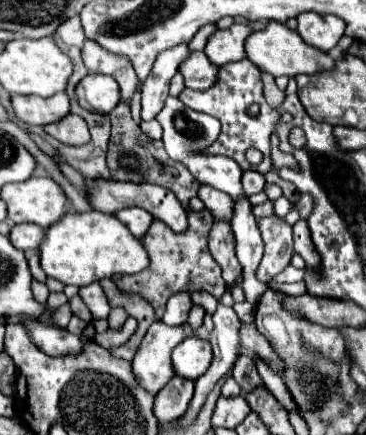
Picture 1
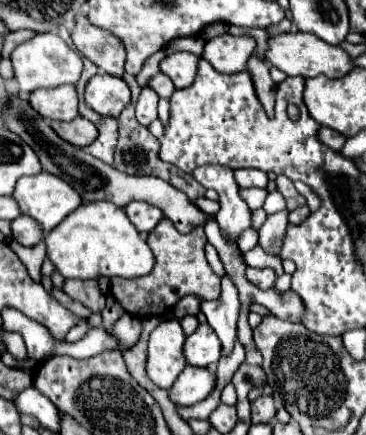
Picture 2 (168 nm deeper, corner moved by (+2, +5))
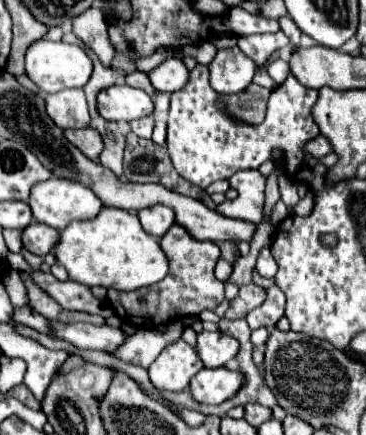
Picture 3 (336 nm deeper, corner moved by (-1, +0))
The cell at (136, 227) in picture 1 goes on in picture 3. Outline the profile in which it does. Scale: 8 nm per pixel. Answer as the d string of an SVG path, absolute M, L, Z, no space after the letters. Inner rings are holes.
M153 205L153 207L141 209L137 215L145 231L153 237L163 237L169 231L169 227L175 223L173 209L165 205Z

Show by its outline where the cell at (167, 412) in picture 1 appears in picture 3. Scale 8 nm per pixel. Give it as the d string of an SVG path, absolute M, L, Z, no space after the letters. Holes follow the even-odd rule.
M217 367L199 371L191 381L189 391L199 403L219 405L231 399L243 385L245 385L245 375L239 369L231 371L227 367Z

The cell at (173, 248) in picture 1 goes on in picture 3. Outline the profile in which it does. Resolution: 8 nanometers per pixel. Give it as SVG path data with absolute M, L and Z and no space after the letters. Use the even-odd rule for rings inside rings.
M173 225L161 239L161 249L169 257L169 273L163 281L137 291L107 291L107 299L113 307L113 311L121 317L121 321L127 321L141 329L155 329L159 325L167 325L175 319L183 317L197 317L205 309L217 309L223 301L225 285L217 281L215 277L215 263L221 257L219 247L213 241L197 241L193 239L187 229L181 225Z

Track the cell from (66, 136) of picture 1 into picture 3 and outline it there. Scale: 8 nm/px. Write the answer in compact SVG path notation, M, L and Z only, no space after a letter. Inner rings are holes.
M85 127L85 129L65 129L65 137L83 153L87 155L89 159L97 159L103 151L103 141L101 141L101 135L91 129L91 127Z

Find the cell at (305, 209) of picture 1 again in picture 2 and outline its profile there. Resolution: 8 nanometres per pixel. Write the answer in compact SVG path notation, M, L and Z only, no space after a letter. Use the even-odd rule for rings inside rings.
M295 181L294 186L299 194L306 198L307 206L310 212L315 212L321 206L320 198L312 191L312 189L301 181Z

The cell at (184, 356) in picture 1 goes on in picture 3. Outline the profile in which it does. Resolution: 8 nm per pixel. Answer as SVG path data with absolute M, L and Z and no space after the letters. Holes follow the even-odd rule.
M201 331L195 349L205 367L219 367L239 353L239 343L223 331Z

